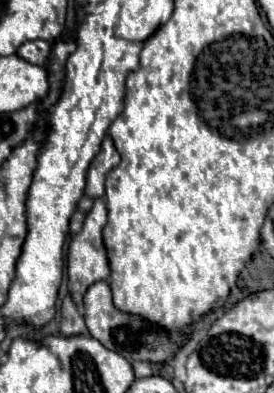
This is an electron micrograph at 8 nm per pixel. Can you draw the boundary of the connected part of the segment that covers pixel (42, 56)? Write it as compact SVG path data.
M28 41L18 49L18 55L32 65L46 65L52 45L48 41Z

